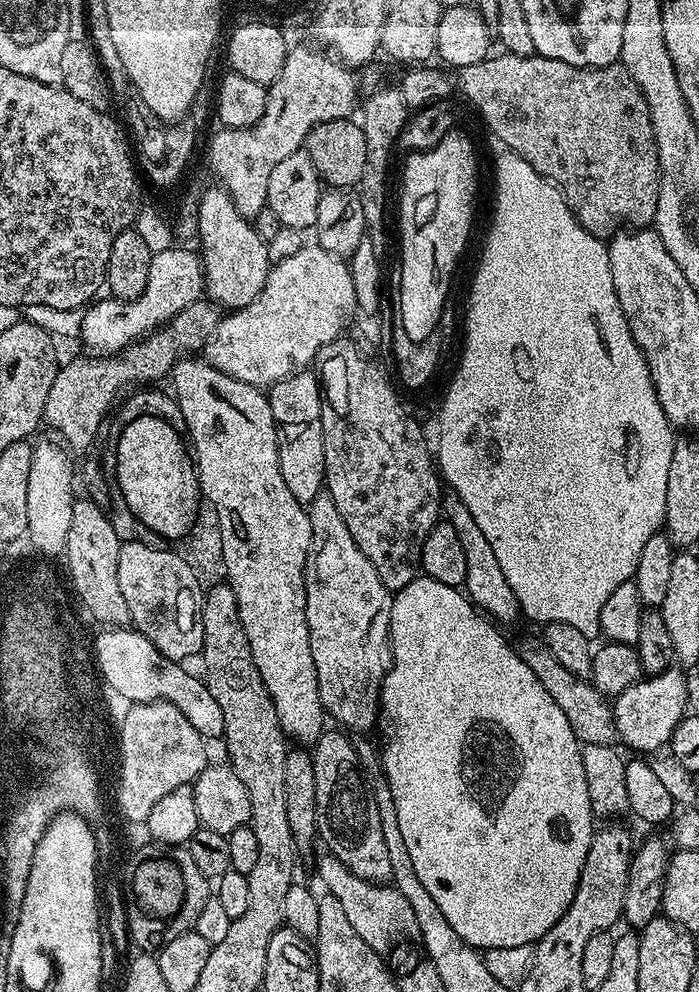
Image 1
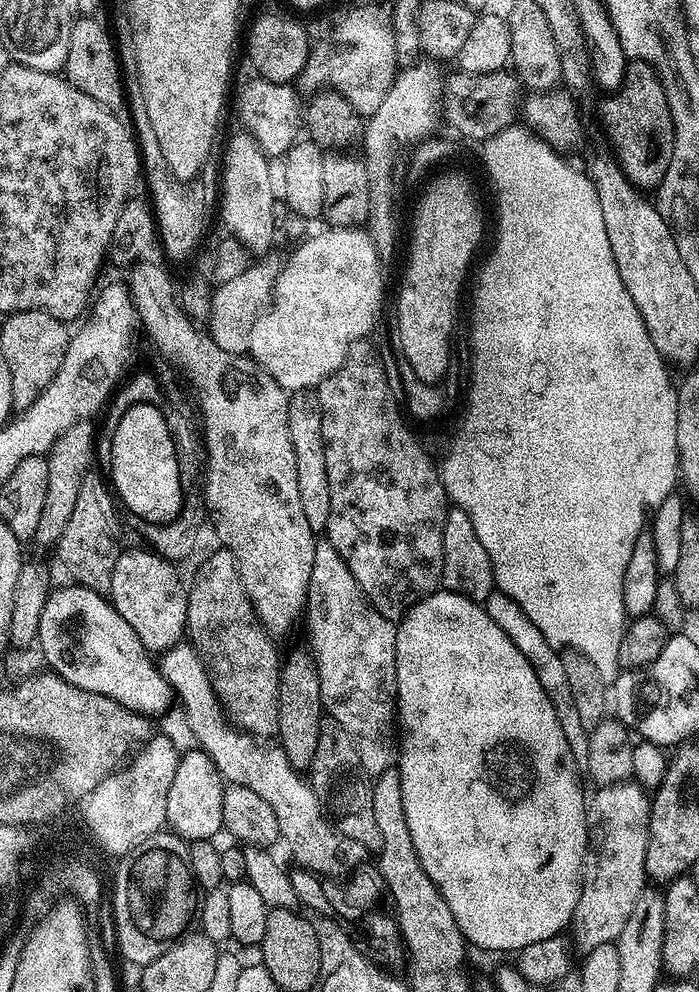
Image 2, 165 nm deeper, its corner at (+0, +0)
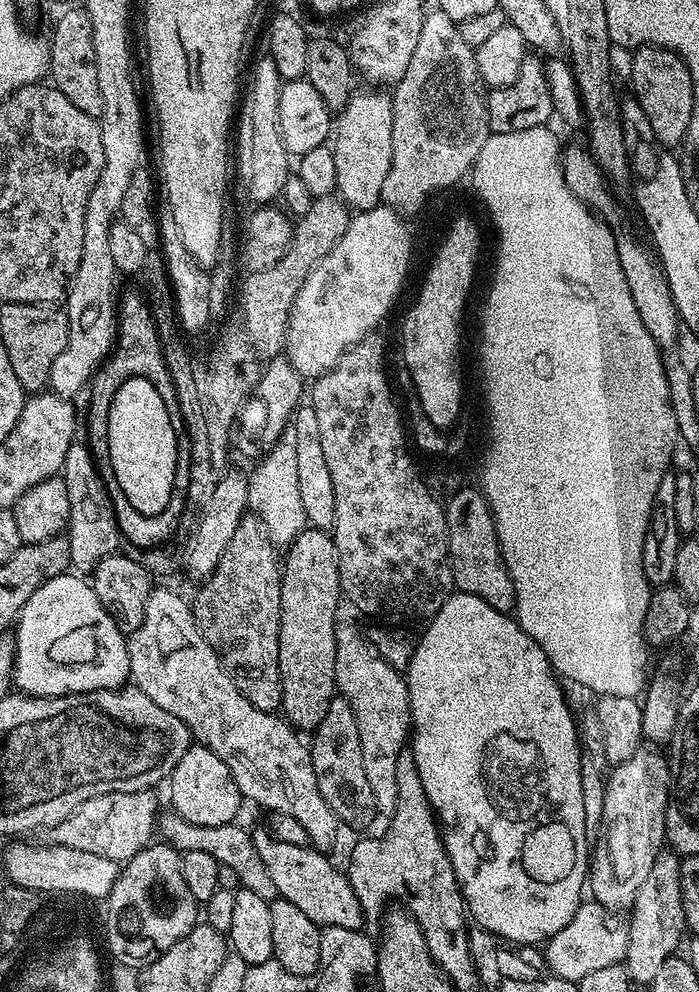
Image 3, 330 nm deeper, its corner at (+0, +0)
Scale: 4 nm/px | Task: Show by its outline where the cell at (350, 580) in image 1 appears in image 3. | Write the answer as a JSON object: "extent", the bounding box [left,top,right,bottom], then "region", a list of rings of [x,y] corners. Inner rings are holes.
{"extent":[336,623,412,818],"region":[[[341,623],[336,630],[336,690],[354,710],[358,738],[362,738],[362,766],[366,766],[374,806],[381,817],[387,818],[398,806],[398,753],[410,740],[412,711],[407,679],[377,654],[354,625]]]}

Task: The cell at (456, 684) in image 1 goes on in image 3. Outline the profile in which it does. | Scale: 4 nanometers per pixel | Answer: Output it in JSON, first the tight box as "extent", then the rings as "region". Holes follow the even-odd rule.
{"extent":[406,591,590,945],"region":[[[457,591],[449,596],[442,610],[438,610],[438,614],[427,621],[425,628],[428,629],[421,634],[420,640],[418,636],[415,641],[406,669],[408,701],[412,711],[410,747],[418,766],[418,778],[422,778],[426,798],[436,813],[440,841],[454,866],[460,892],[464,895],[467,915],[471,919],[473,916],[483,931],[493,932],[501,940],[507,940],[513,945],[543,945],[551,936],[558,934],[558,930],[562,930],[562,926],[566,926],[580,909],[580,895],[583,892],[585,895],[590,867],[590,841],[586,834],[586,818],[582,814],[582,749],[577,721],[574,716],[572,720],[572,712],[564,701],[561,681],[552,667],[551,659],[509,613],[494,610],[494,606],[482,602],[482,598],[474,598],[474,594]]]}

